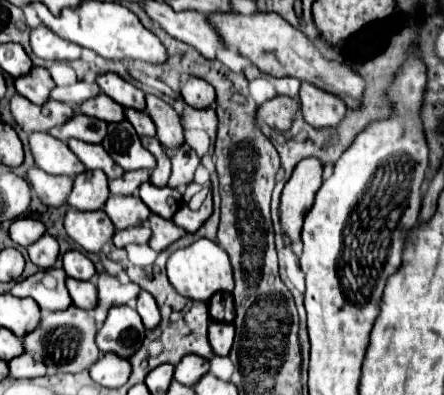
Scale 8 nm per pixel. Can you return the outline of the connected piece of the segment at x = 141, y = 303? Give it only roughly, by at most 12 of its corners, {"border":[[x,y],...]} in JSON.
{"border":[[149,292],[137,296],[137,312],[145,328],[159,324],[159,308]]}

